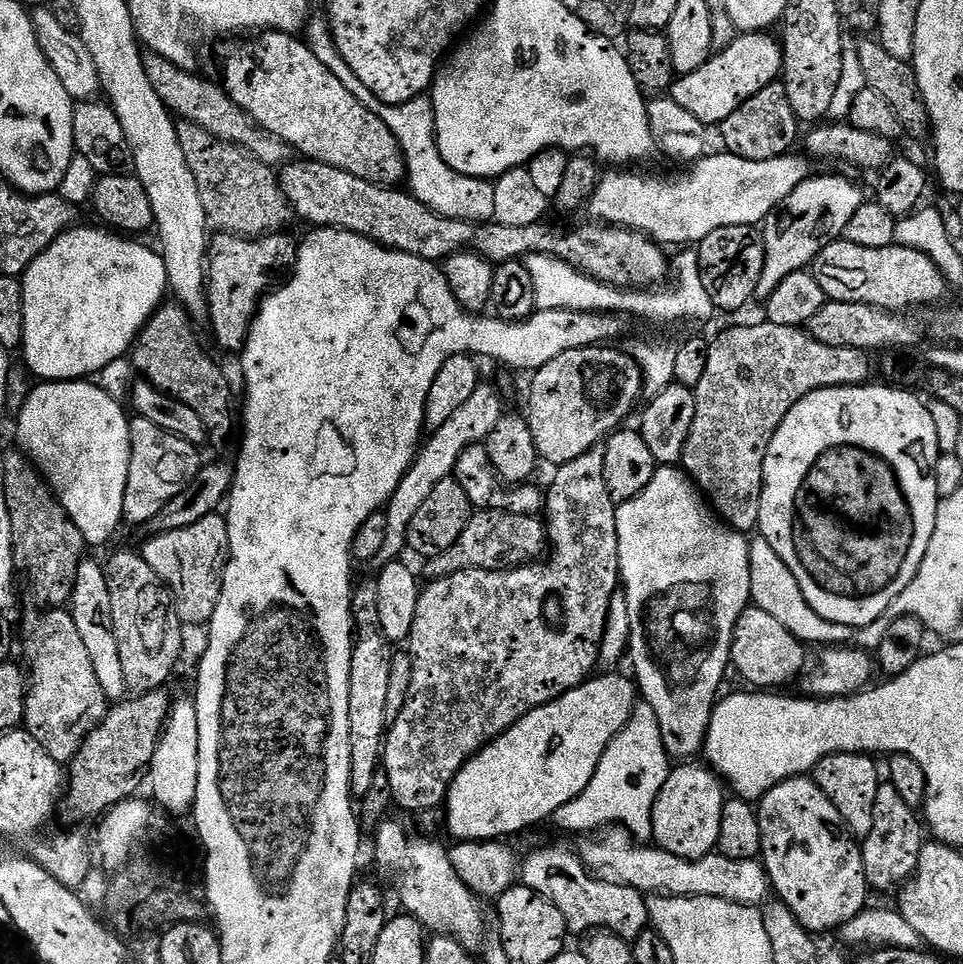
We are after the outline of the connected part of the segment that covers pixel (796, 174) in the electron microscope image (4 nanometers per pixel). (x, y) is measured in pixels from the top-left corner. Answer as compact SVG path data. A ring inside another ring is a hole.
M720 150L717 156L711 154L695 161L692 172L685 176L643 176L640 170L612 170L601 175L600 184L588 203L586 212L593 221L605 226L629 228L631 232L640 232L661 246L684 244L680 246L698 246L714 230L722 226L763 225L764 221L776 211L776 207L791 194L803 180L809 179L809 161L802 160L797 154L770 158L766 162L754 162L738 158L733 152Z

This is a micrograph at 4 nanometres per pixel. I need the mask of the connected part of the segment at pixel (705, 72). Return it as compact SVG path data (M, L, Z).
M767 31L746 32L737 35L726 50L716 52L708 59L706 66L698 66L694 74L677 76L672 83L670 95L678 106L690 110L698 122L706 126L719 126L742 102L750 102L758 90L777 83L784 71L784 50L779 39Z

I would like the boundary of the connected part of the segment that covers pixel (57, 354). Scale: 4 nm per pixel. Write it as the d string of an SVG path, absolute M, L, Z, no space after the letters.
M73 226L60 235L51 246L42 254L38 254L38 258L34 258L34 262L30 262L30 266L24 272L22 283L24 285L24 343L22 345L23 363L27 364L28 371L33 377L39 378L44 382L59 382L61 380L84 380L92 378L104 366L110 365L115 359L127 357L130 349L136 342L136 337L146 326L146 322L152 319L152 315L156 313L156 309L165 303L166 293L169 291L168 279L166 278L166 266L164 259L160 256L159 251L147 248L144 244L139 244L139 239L129 238L124 234L117 234L115 231L109 230L104 226L95 226L96 228L80 228L81 226Z

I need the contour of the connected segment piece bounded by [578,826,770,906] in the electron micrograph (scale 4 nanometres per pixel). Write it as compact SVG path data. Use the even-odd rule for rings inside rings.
M619 826L597 828L594 834L585 835L581 840L584 841L578 847L580 861L597 879L611 884L630 886L645 894L722 898L726 902L753 906L763 905L770 896L768 871L759 859L735 860L719 854L697 860L678 858L678 854L638 842Z

